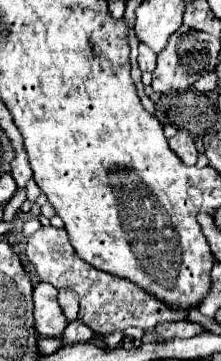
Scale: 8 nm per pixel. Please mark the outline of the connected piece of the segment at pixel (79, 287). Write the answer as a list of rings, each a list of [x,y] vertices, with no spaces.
[[[41,225],[27,241],[27,257],[35,265],[41,281],[51,283],[57,289],[71,287],[77,291],[81,299],[79,319],[93,329],[93,333],[109,335],[115,331],[125,331],[127,327],[141,327],[145,331],[153,329],[163,321],[181,321],[187,313],[175,313],[175,309],[167,309],[163,301],[155,301],[149,293],[143,293],[135,283],[115,277],[111,273],[103,273],[93,265],[87,265],[69,243],[69,235],[65,229],[57,229],[53,225]]]

